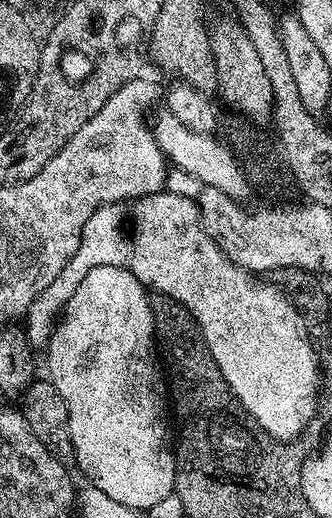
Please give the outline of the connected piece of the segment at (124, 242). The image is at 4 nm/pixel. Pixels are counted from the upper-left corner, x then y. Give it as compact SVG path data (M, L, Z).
M121 204L99 208L91 216L91 220L87 220L75 256L71 256L67 268L63 268L63 272L59 272L59 276L55 276L55 281L47 284L47 288L43 288L43 292L39 292L39 296L35 296L31 308L25 313L23 329L30 346L40 348L48 343L49 337L53 335L53 328L60 319L61 311L65 309L71 296L75 296L75 288L79 288L83 276L87 276L87 272L91 272L91 268L125 266L128 263L131 242L127 237L126 226L127 210Z

